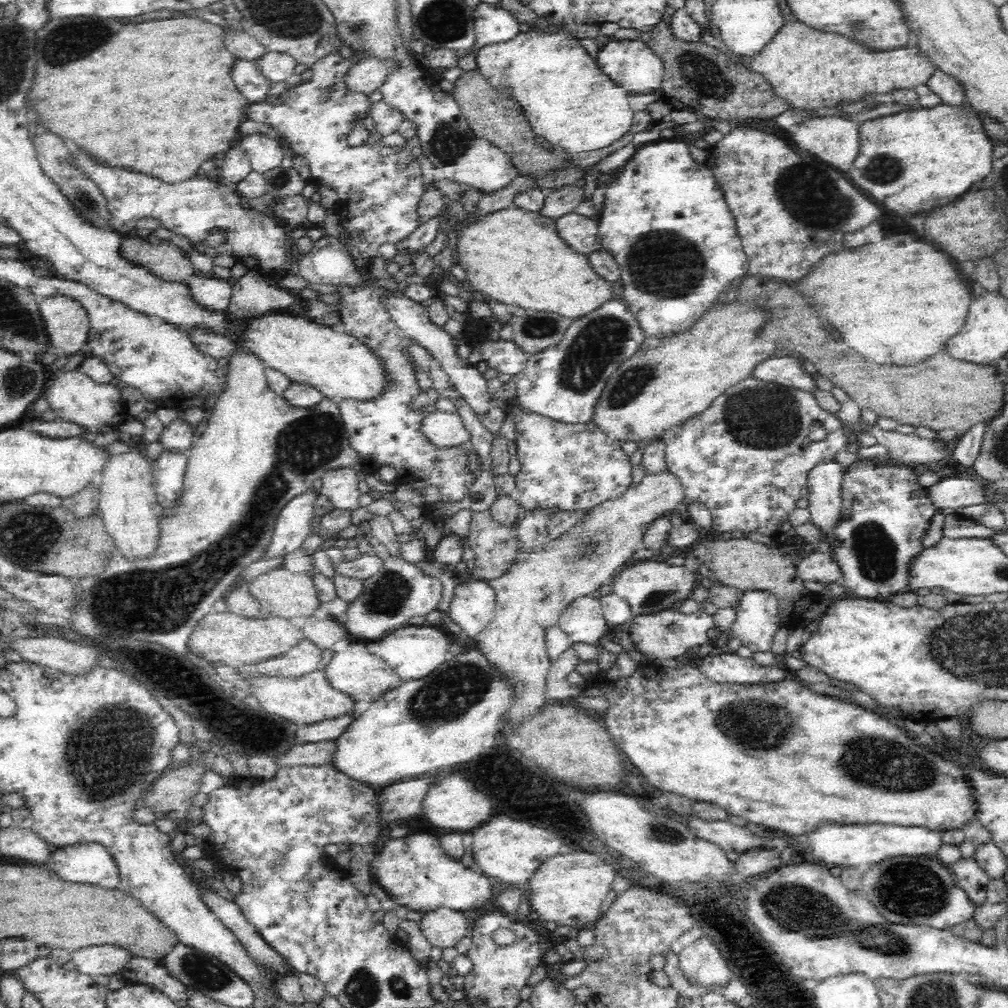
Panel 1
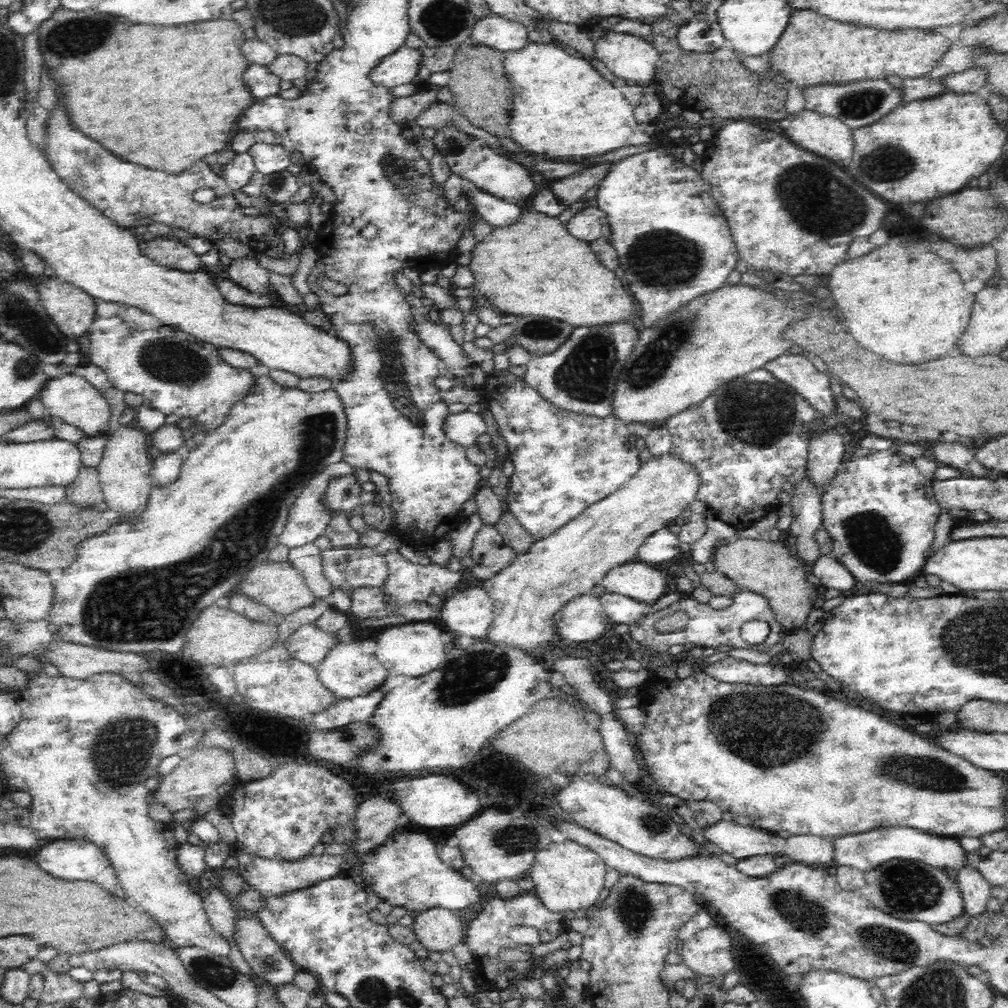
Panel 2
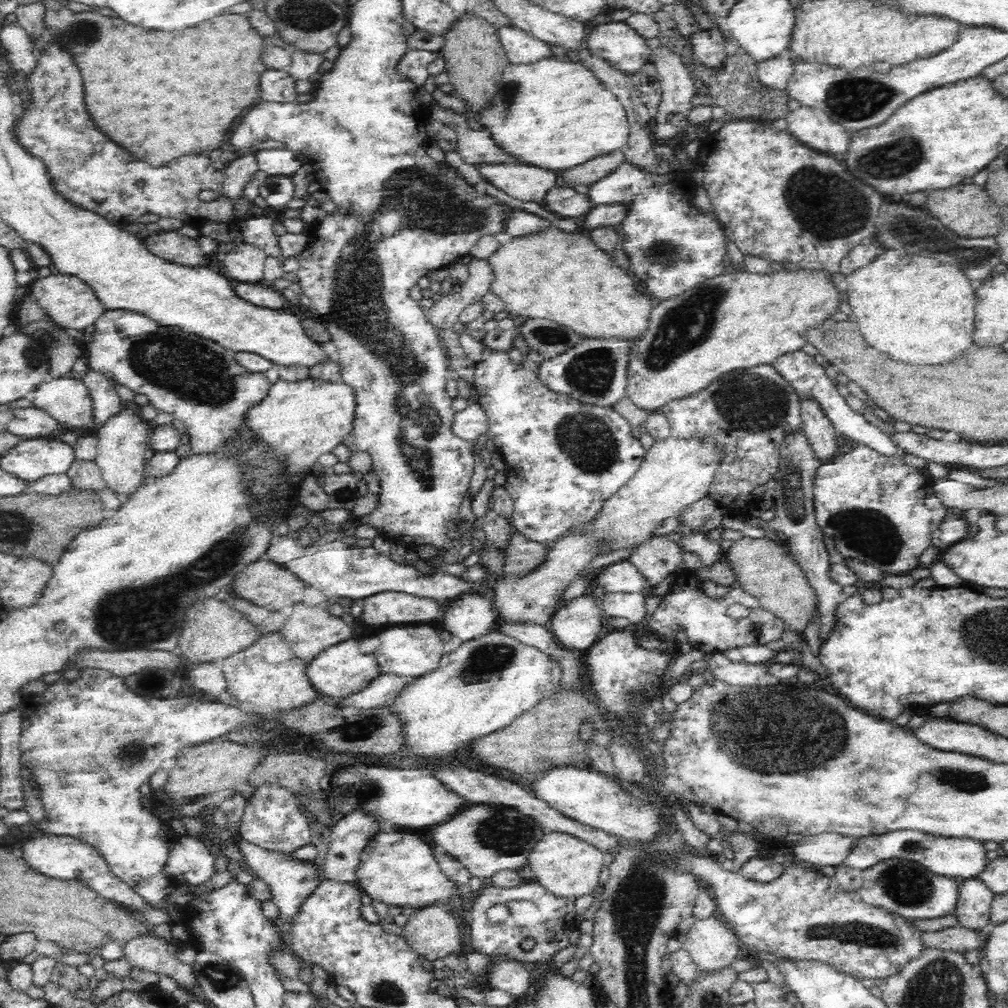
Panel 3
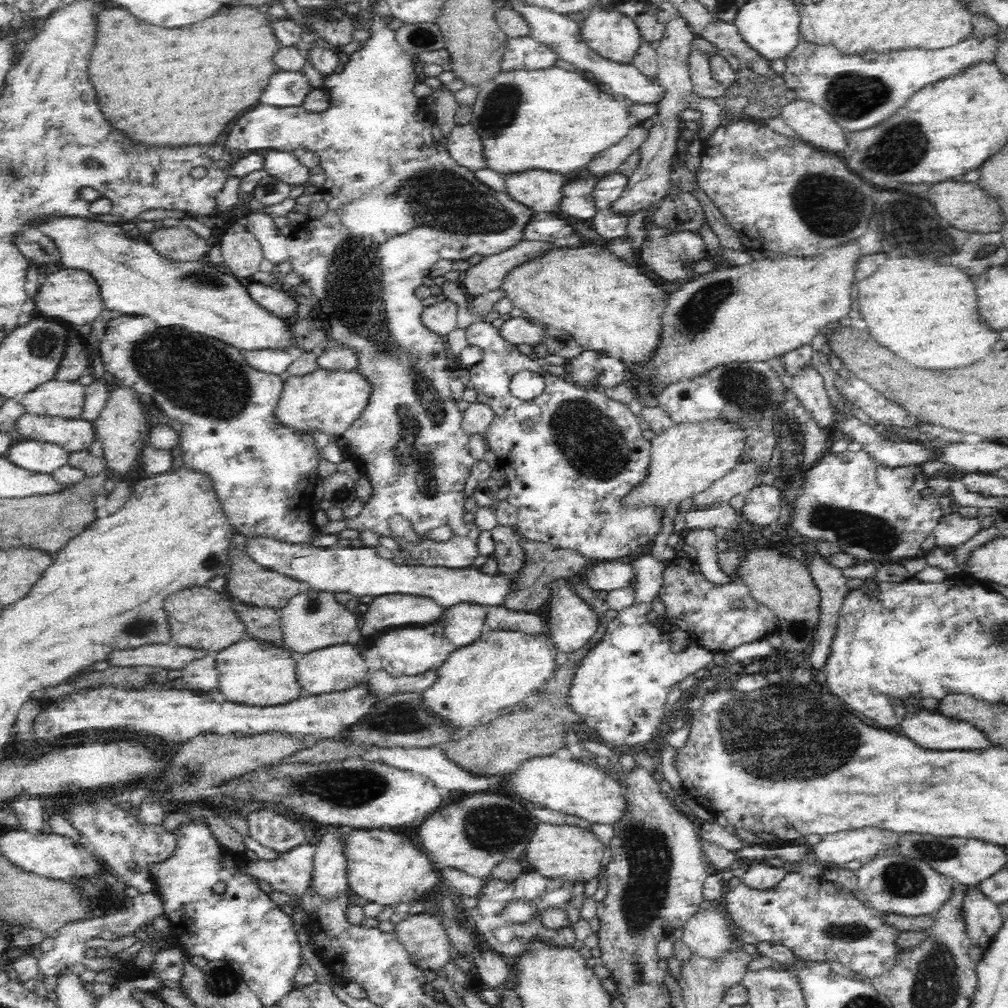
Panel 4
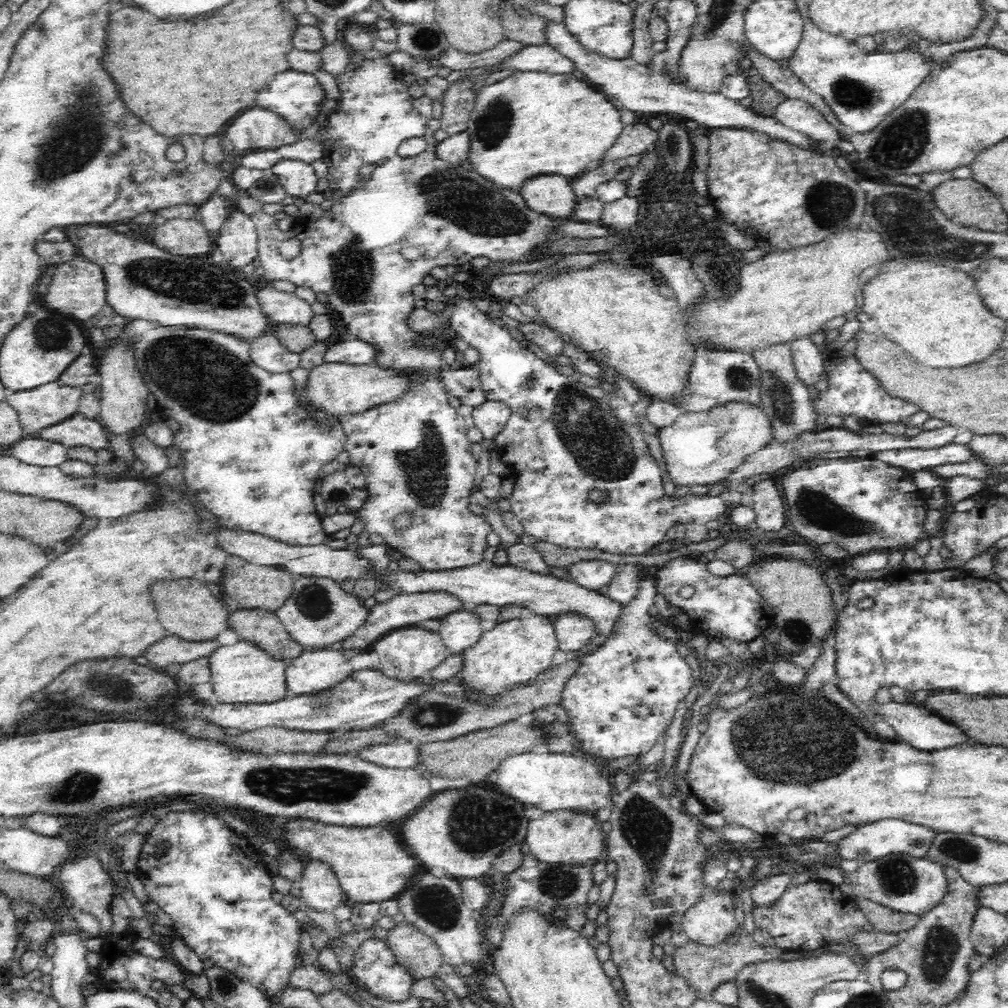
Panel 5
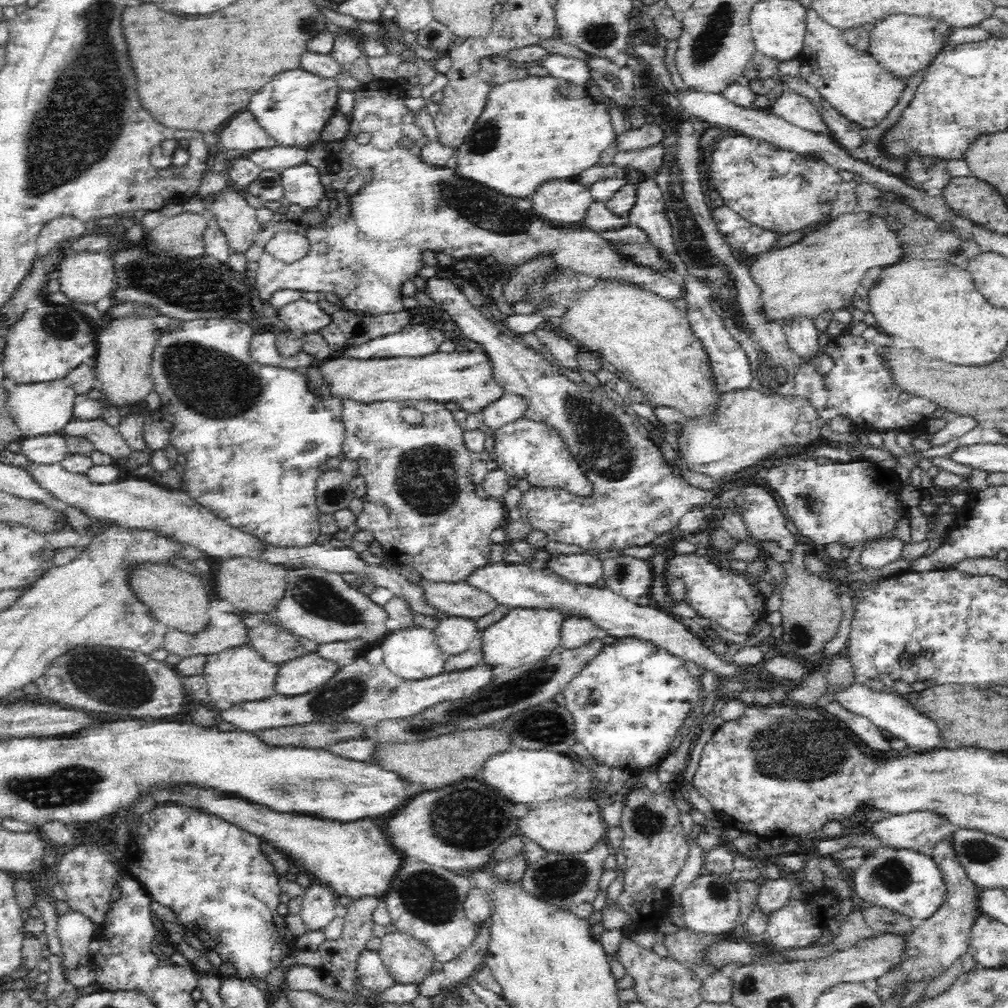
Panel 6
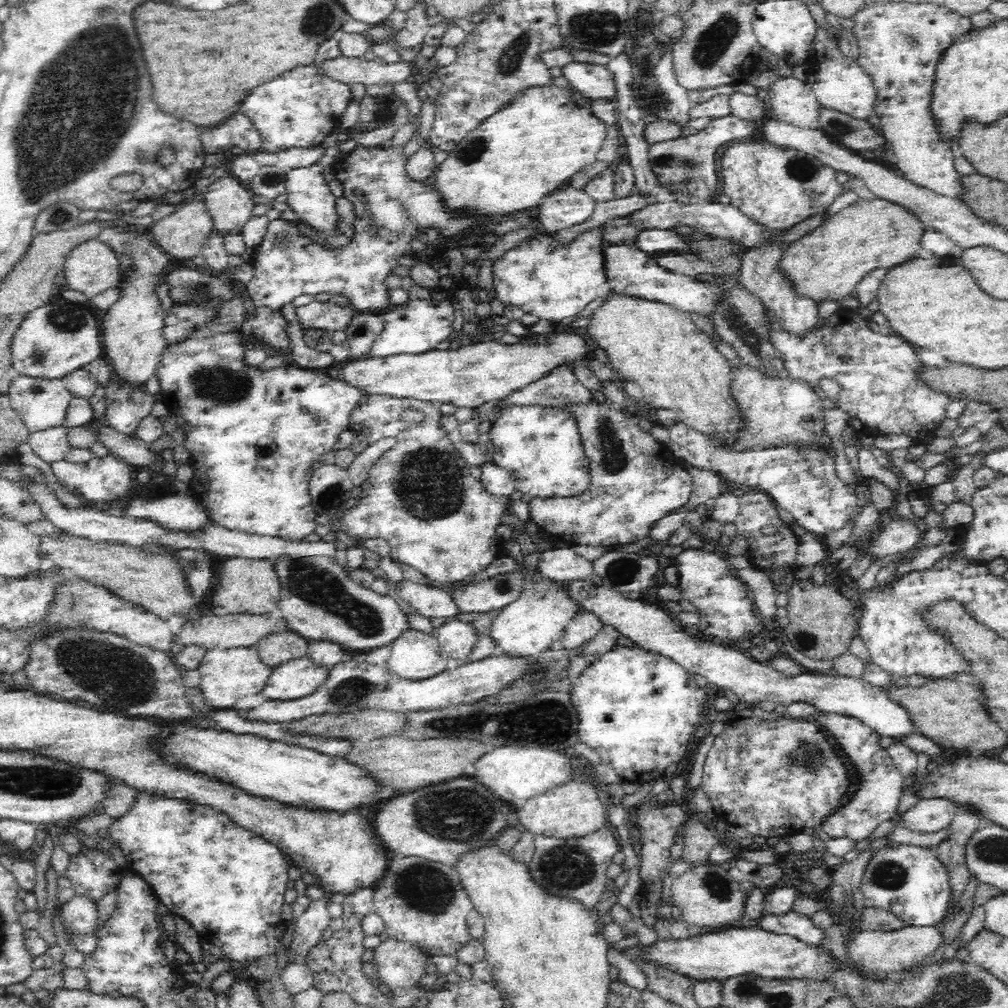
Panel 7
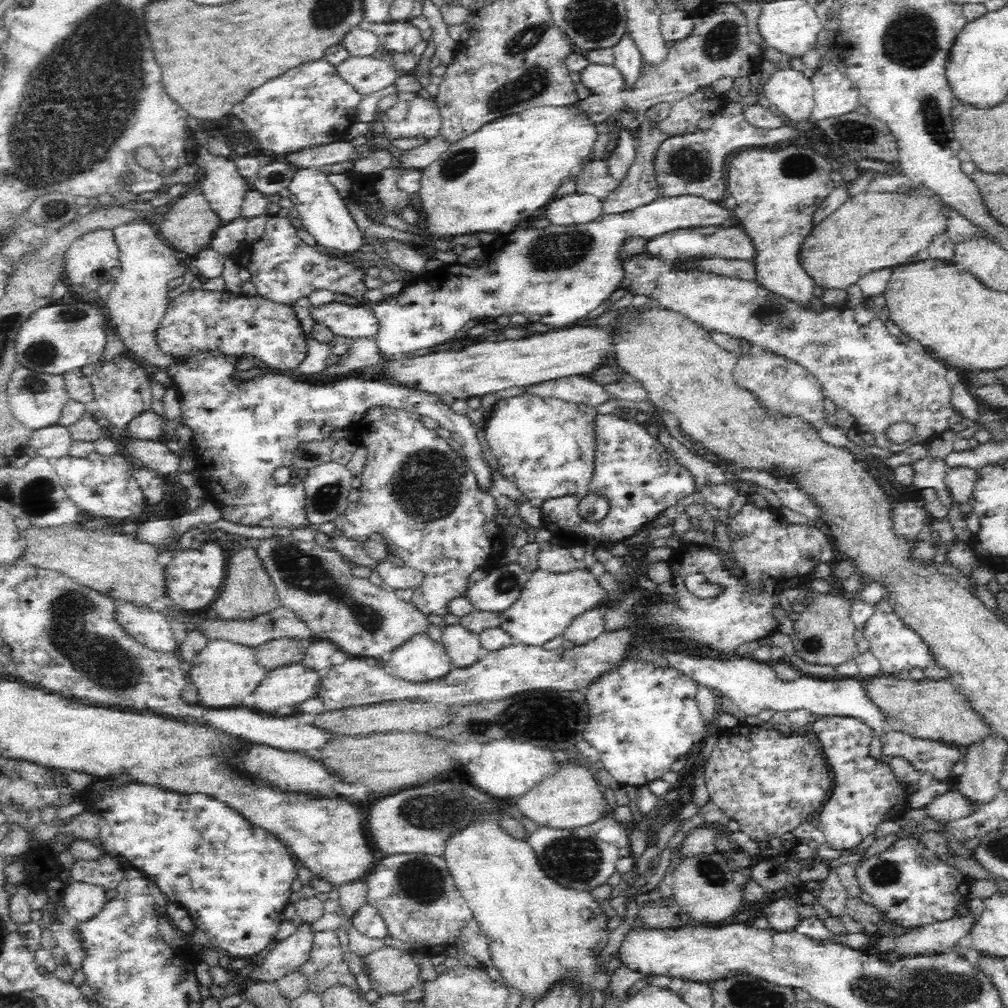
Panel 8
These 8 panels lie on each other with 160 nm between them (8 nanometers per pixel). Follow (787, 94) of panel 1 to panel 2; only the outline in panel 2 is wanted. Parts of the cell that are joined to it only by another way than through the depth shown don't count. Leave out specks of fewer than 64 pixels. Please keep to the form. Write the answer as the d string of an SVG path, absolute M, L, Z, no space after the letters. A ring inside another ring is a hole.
M793 9L790 22L768 57L774 69L784 71L801 88L808 83L847 83L854 79L885 78L900 75L902 78L922 76L934 66L950 48L944 34L932 29L884 29L846 23L820 13L820 11Z

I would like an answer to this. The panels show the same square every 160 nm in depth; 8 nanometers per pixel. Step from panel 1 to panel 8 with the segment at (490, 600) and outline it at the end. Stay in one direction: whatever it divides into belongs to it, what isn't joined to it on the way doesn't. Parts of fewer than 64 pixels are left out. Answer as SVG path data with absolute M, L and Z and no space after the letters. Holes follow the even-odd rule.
M459 624L446 625L442 629L441 641L454 667L468 669L476 664L483 654L479 635Z

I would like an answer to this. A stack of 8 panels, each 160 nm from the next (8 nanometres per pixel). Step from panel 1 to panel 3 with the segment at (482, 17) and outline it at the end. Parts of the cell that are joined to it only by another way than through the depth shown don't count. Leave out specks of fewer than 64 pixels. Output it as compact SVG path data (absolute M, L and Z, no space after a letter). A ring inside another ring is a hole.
M516 27L499 28L500 42L512 64L536 64L546 58L555 58L551 45L542 42Z

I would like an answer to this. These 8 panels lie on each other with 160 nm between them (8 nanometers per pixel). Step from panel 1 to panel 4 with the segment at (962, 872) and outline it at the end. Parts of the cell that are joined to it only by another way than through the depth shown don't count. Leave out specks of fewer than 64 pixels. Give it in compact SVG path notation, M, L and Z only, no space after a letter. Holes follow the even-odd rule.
M976 886L966 890L964 898L964 922L973 944L987 948L998 934L1004 919L999 906L990 902Z

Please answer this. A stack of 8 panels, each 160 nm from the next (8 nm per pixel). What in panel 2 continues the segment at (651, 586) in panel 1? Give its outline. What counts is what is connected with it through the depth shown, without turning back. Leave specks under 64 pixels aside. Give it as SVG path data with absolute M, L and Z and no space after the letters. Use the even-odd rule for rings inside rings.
M630 561L612 567L601 583L608 592L620 594L650 604L674 587L674 575L666 569L652 568L649 564Z

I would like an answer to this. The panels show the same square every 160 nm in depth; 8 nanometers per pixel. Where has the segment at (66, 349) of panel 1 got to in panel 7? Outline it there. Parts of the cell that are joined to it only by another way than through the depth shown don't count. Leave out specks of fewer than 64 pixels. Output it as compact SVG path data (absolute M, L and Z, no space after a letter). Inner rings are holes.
M92 238L75 246L63 265L66 287L90 299L108 288L117 287L122 277L122 258L108 243Z

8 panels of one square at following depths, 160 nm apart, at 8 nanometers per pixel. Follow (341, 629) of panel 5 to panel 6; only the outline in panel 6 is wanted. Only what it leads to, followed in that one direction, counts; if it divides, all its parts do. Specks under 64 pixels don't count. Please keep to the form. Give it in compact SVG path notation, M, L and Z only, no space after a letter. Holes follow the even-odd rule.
M287 567L285 593L276 607L278 622L294 636L318 644L363 640L365 644L382 642L394 628L386 608L375 604L360 589L342 578L342 573L320 567Z

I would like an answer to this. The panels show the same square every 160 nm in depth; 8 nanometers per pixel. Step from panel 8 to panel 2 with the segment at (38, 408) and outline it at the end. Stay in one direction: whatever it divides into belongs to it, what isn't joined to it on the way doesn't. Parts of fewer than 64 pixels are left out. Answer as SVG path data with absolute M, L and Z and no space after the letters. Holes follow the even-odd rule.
M66 373L60 378L50 378L37 394L45 408L47 417L54 417L63 423L78 428L81 435L86 437L106 434L110 409L105 398L100 396L99 390L94 388L85 378L76 374Z

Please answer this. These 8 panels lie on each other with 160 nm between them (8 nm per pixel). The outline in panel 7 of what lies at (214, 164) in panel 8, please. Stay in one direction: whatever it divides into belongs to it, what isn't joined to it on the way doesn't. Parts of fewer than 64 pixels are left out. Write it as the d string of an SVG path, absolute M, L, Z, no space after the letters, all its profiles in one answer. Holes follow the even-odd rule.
M227 173L224 176L220 176L220 178L216 178L209 186L205 186L202 190L197 190L196 195L203 195L208 213L211 214L214 222L213 228L220 234L226 232L230 234L230 232L243 230L248 220L251 220L253 216L255 204L252 199L254 193L244 186L244 182L238 180L232 174Z

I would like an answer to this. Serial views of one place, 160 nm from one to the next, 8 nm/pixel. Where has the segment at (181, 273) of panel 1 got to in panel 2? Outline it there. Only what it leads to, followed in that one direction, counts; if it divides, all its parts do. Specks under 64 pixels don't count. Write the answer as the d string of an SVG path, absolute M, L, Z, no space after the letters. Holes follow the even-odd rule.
M172 235L157 237L154 240L140 240L140 251L152 258L154 263L167 268L176 268L188 272L201 270L201 258L193 252L184 242L180 242Z

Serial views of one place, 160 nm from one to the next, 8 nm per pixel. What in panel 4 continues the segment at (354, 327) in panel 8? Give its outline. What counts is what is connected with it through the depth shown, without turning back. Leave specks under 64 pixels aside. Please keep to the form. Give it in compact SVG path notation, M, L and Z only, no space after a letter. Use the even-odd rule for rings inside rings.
M248 281L248 292L260 306L263 306L270 314L276 315L282 320L298 316L298 300L296 296L289 294L282 288L264 285L260 282Z

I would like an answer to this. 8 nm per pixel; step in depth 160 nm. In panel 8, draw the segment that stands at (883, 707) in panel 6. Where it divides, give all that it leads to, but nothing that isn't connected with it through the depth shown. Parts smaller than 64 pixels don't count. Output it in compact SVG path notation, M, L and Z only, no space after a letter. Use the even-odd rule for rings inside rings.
M660 650L660 652L668 660L670 667L688 676L696 682L696 685L710 688L719 696L725 695L730 698L739 711L752 721L756 720L757 714L764 710L787 713L792 710L806 710L823 717L858 718L874 730L875 736L870 744L870 755L879 759L883 754L881 739L886 732L884 716L866 697L860 677L847 677L837 681L802 673L794 682L786 683L776 677L769 663L759 663L748 656L728 658L728 662L716 662L715 658L703 658L694 654L672 654L668 650Z

